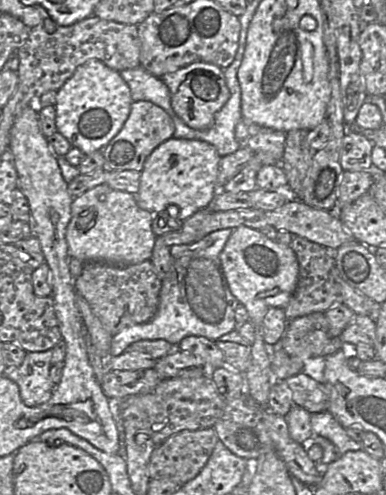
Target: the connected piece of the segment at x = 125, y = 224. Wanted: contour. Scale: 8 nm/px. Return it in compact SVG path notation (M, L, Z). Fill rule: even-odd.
M106 183L75 197L71 219L66 229L68 255L82 262L99 261L116 266L129 266L149 260L156 236L152 231L153 214L141 209L135 195L115 190Z

